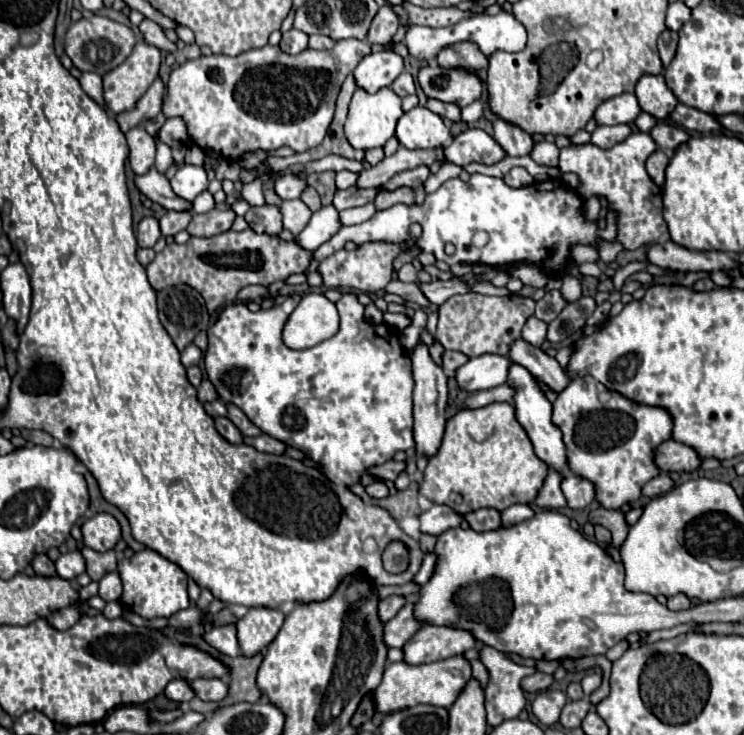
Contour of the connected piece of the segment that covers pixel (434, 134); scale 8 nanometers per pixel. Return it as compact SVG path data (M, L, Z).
M420 105L400 117L396 137L408 149L436 149L452 141L442 117Z

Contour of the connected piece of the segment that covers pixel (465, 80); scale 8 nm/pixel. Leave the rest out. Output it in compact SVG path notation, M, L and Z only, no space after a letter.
M430 63L420 69L418 81L426 97L434 97L446 103L456 103L458 107L466 107L480 97L482 85L474 73L464 69L450 69L446 77L444 69L438 63Z

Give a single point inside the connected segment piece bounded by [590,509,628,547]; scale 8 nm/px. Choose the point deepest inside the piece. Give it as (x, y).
(614, 520)

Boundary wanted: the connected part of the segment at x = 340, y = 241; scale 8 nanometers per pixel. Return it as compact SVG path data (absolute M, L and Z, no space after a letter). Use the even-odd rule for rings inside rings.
M474 173L468 183L460 177L448 179L434 193L428 193L424 203L418 205L392 205L390 209L376 211L366 223L342 227L330 241L326 241L318 251L314 251L316 259L326 259L334 251L340 251L348 241L358 245L370 241L386 241L386 243L408 243L410 241L410 225L420 223L422 235L414 241L414 247L420 251L430 251L438 261L446 261L448 265L468 263L468 265L490 265L490 267L508 267L508 265L532 265L538 267L546 275L562 277L566 267L570 265L570 249L574 245L590 245L598 247L598 241L616 241L614 209L608 207L606 213L606 229L600 231L598 221L590 221L584 213L584 199L576 189L570 189L562 179L548 179L542 183L526 185L522 189L514 189L502 181L502 177L488 177ZM476 231L486 231L490 241L484 247L474 247L472 237ZM446 243L454 245L454 251L446 251Z

